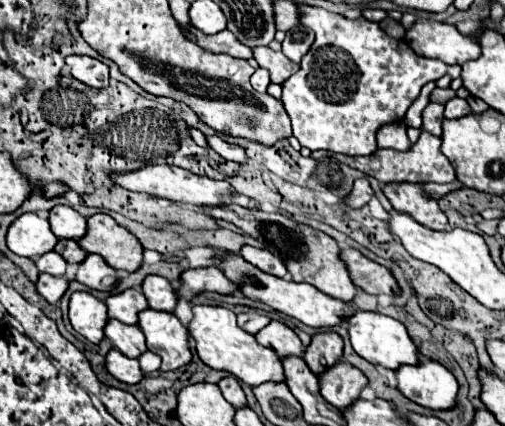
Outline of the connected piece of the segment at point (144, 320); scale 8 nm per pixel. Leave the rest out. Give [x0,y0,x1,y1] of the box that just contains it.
[138,309,190,371]

